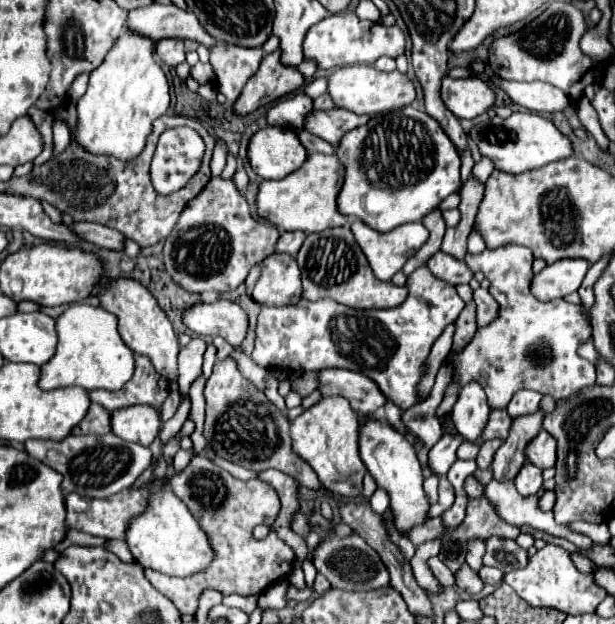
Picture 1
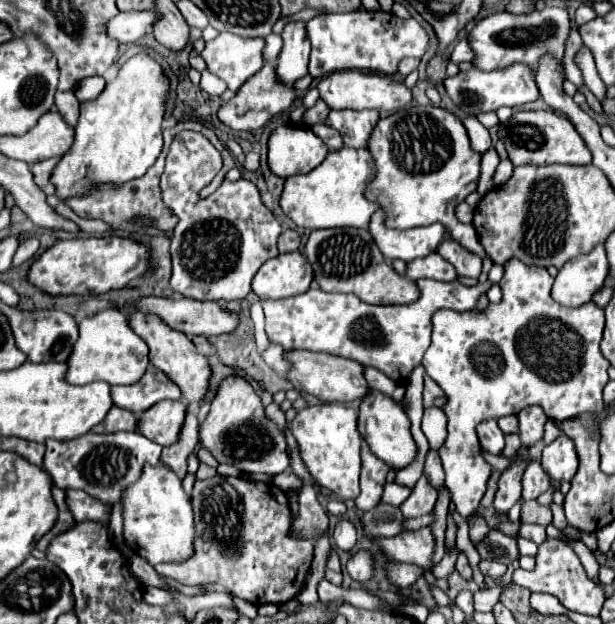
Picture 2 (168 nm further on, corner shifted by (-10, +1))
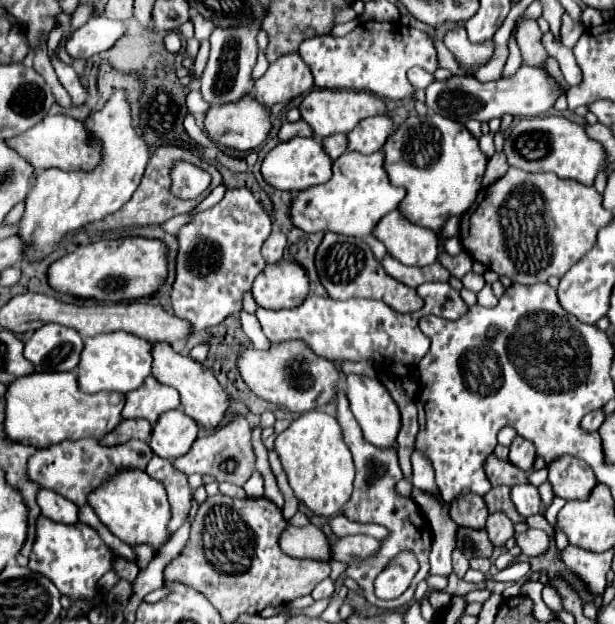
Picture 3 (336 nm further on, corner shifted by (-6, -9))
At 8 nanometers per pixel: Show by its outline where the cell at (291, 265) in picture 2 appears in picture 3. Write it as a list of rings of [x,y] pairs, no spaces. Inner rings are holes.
[[[280,260],[268,264],[252,286],[252,296],[260,308],[296,308],[308,294],[308,276],[296,262]]]

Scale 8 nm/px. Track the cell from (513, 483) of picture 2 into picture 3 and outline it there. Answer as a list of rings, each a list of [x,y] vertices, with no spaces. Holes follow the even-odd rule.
[[[494,512],[486,520],[486,532],[494,546],[504,544],[514,534],[514,524],[504,512]]]

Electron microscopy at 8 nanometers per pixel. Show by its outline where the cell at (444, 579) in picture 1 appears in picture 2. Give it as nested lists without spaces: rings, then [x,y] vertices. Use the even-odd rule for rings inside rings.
[[[430,528],[414,532],[400,532],[390,538],[372,538],[388,560],[400,560],[430,570],[430,556],[434,552],[434,536]]]

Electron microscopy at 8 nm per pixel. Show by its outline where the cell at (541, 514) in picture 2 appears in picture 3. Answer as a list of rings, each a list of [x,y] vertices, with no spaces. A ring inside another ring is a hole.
[[[492,488],[486,496],[484,496],[484,502],[488,504],[488,510],[490,514],[492,512],[504,512],[514,524],[518,522],[525,522],[526,519],[518,514],[512,500],[510,500],[510,488]]]

